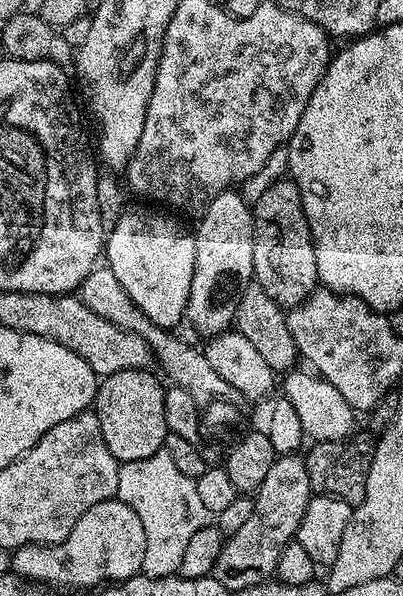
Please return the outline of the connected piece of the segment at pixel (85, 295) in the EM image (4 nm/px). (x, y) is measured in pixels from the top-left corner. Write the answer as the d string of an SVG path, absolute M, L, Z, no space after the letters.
M108 264L94 266L93 271L87 276L87 280L83 280L79 297L83 304L87 304L87 308L91 308L91 312L95 312L95 316L103 316L103 320L111 320L111 324L115 324L127 332L135 332L152 348L154 355L170 354L175 361L179 362L181 371L204 371L206 369L204 355L200 349L192 350L183 339L173 335L176 333L170 332L166 327L156 326L154 322L147 320L147 316L143 316L141 309L134 304L131 296L127 296L123 284L119 284L115 272L111 272Z

